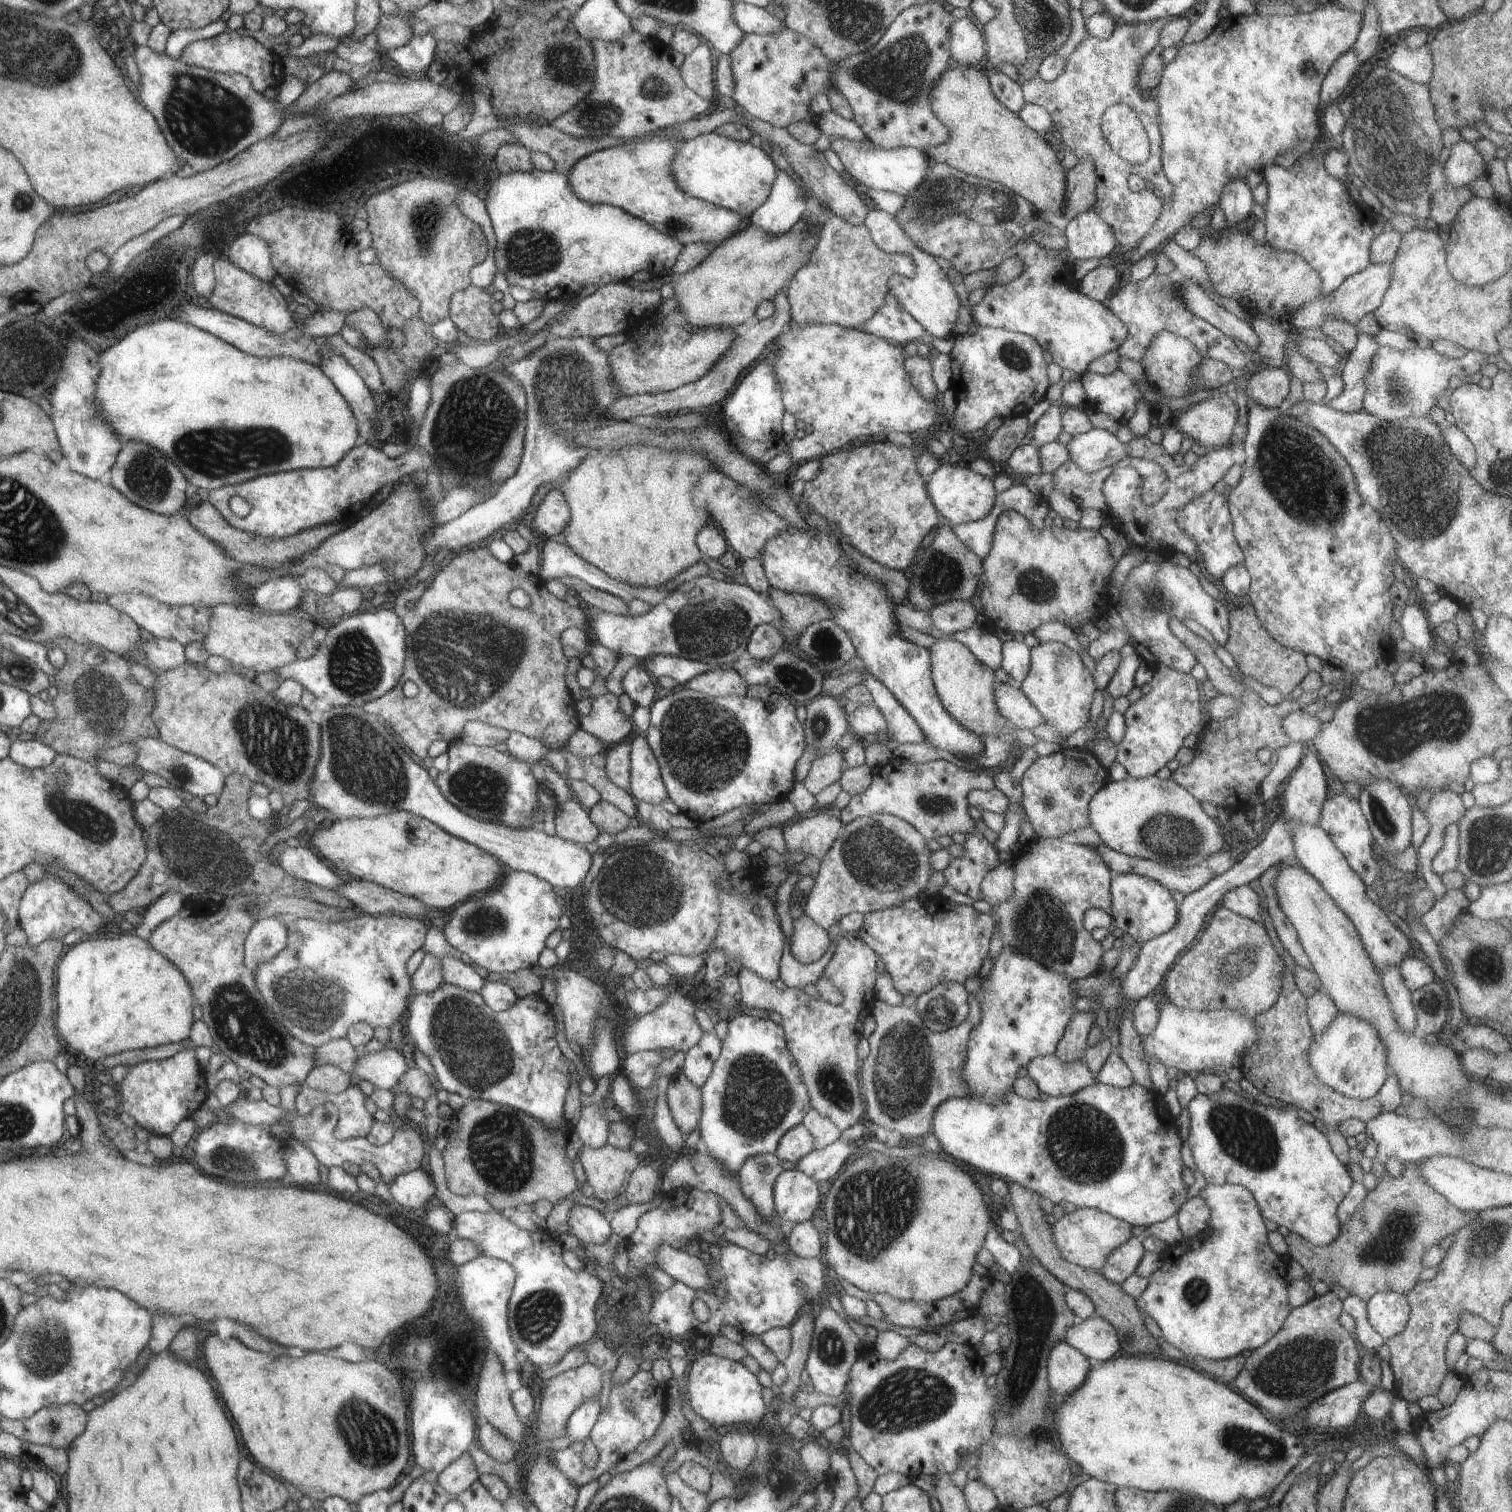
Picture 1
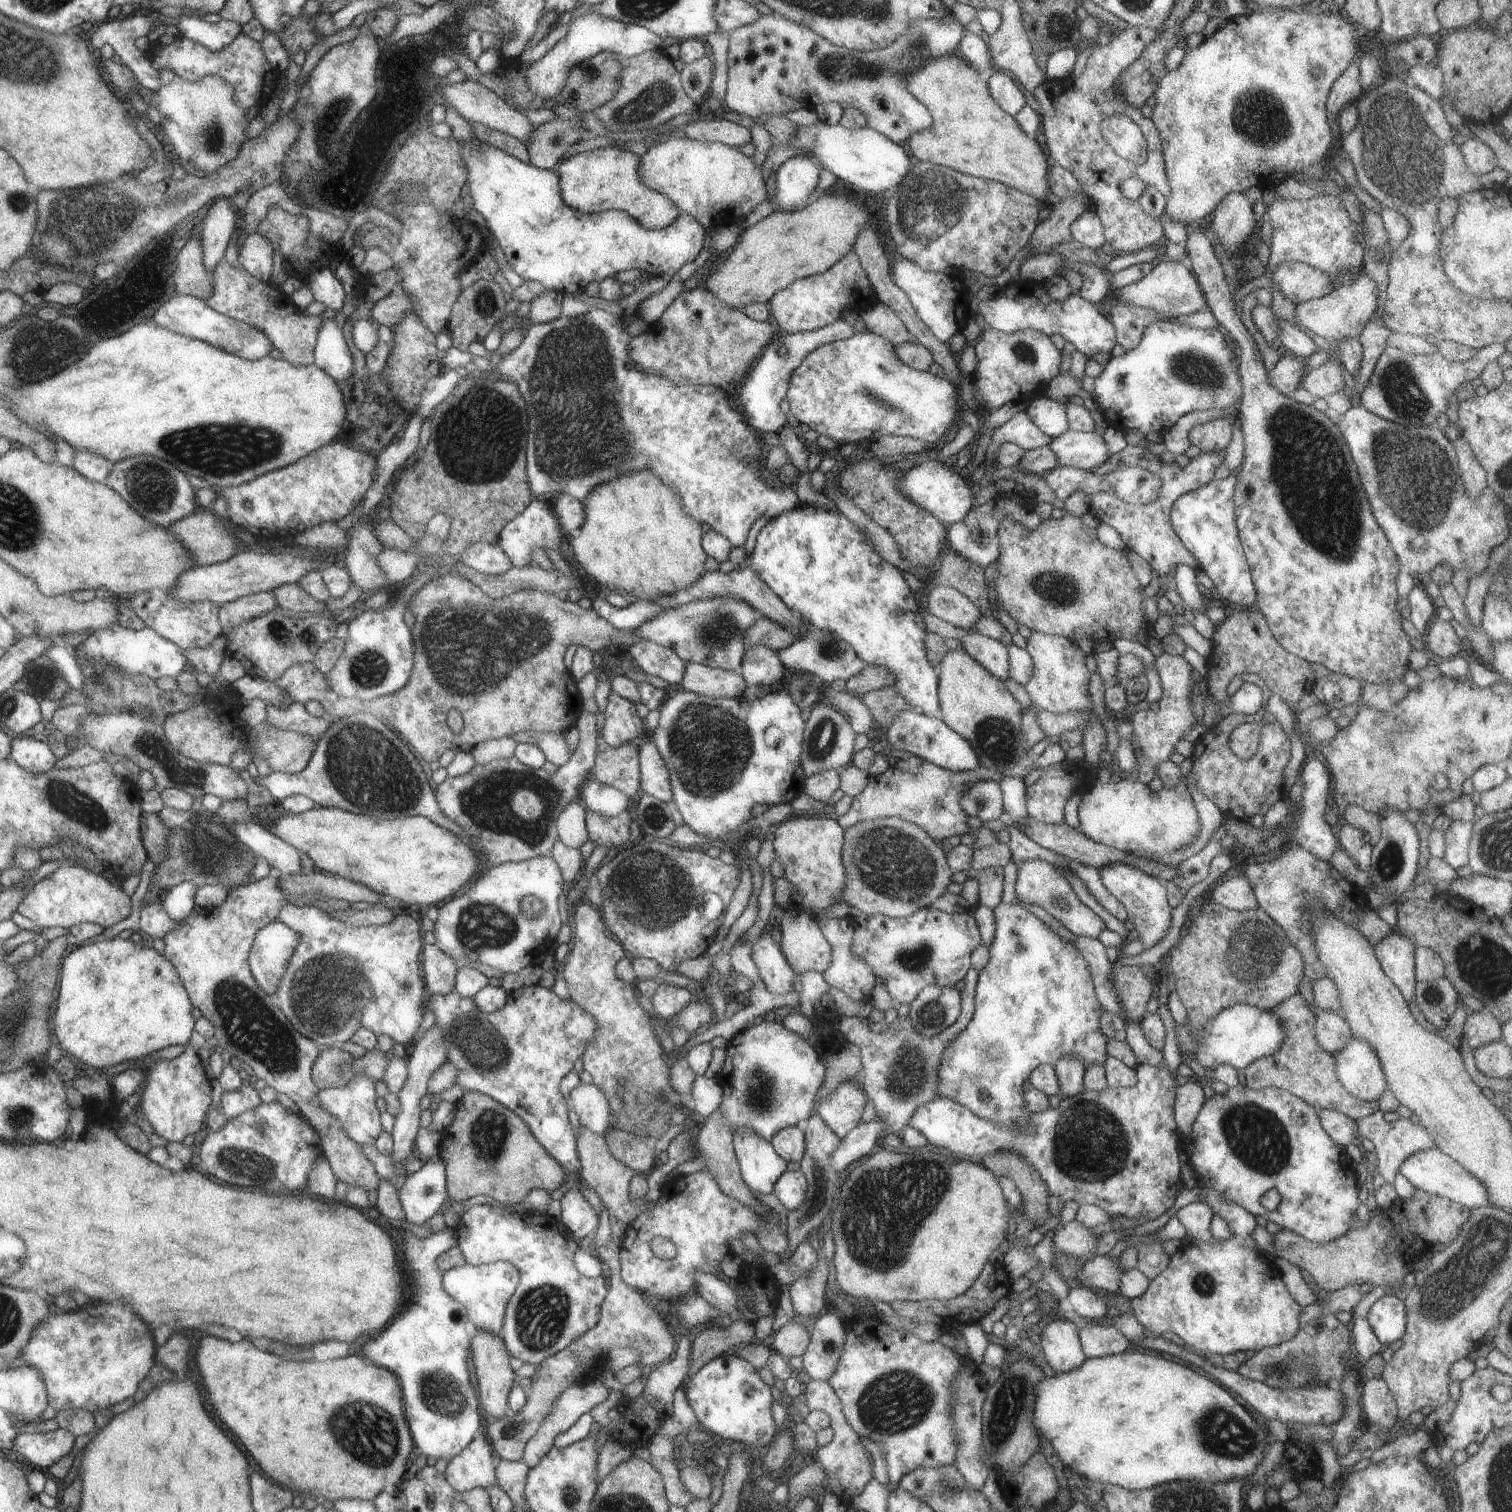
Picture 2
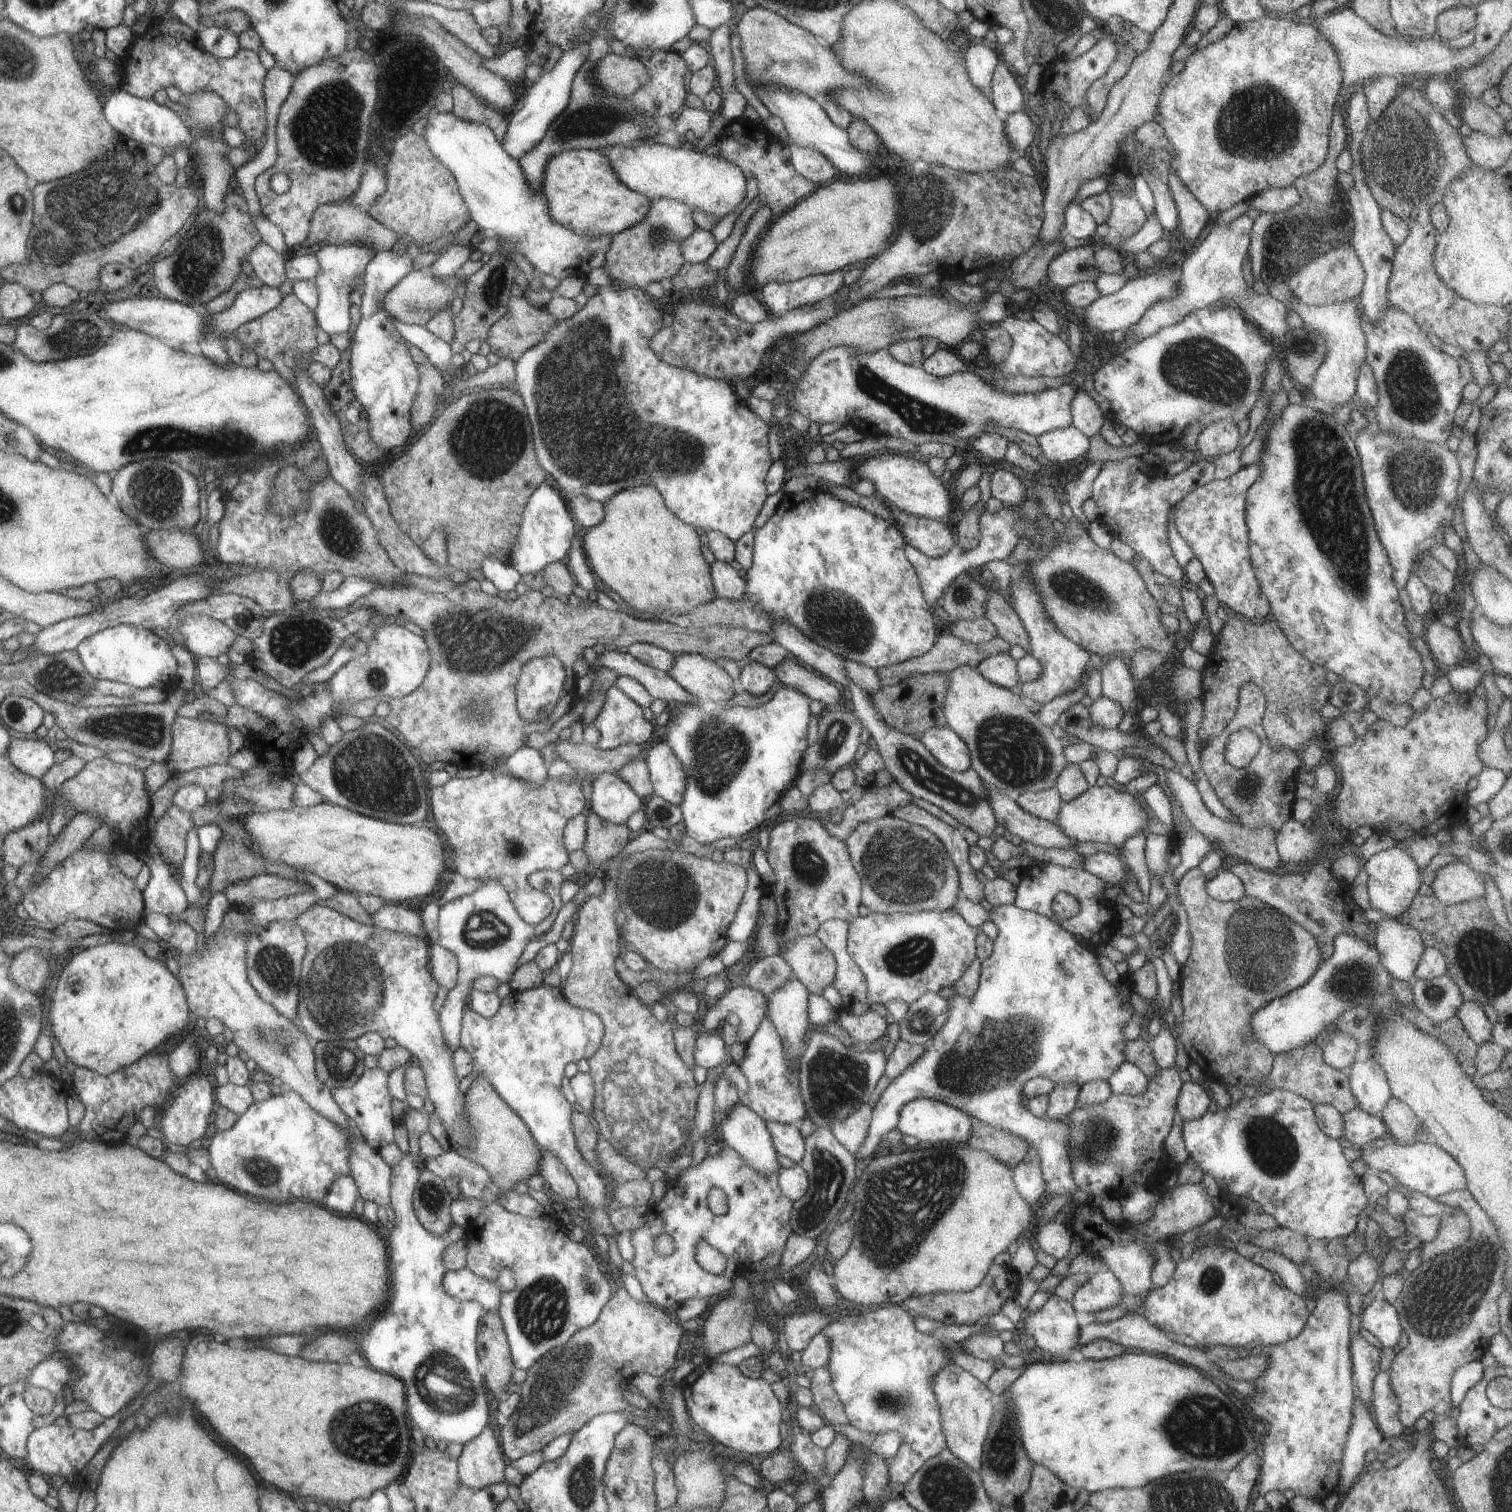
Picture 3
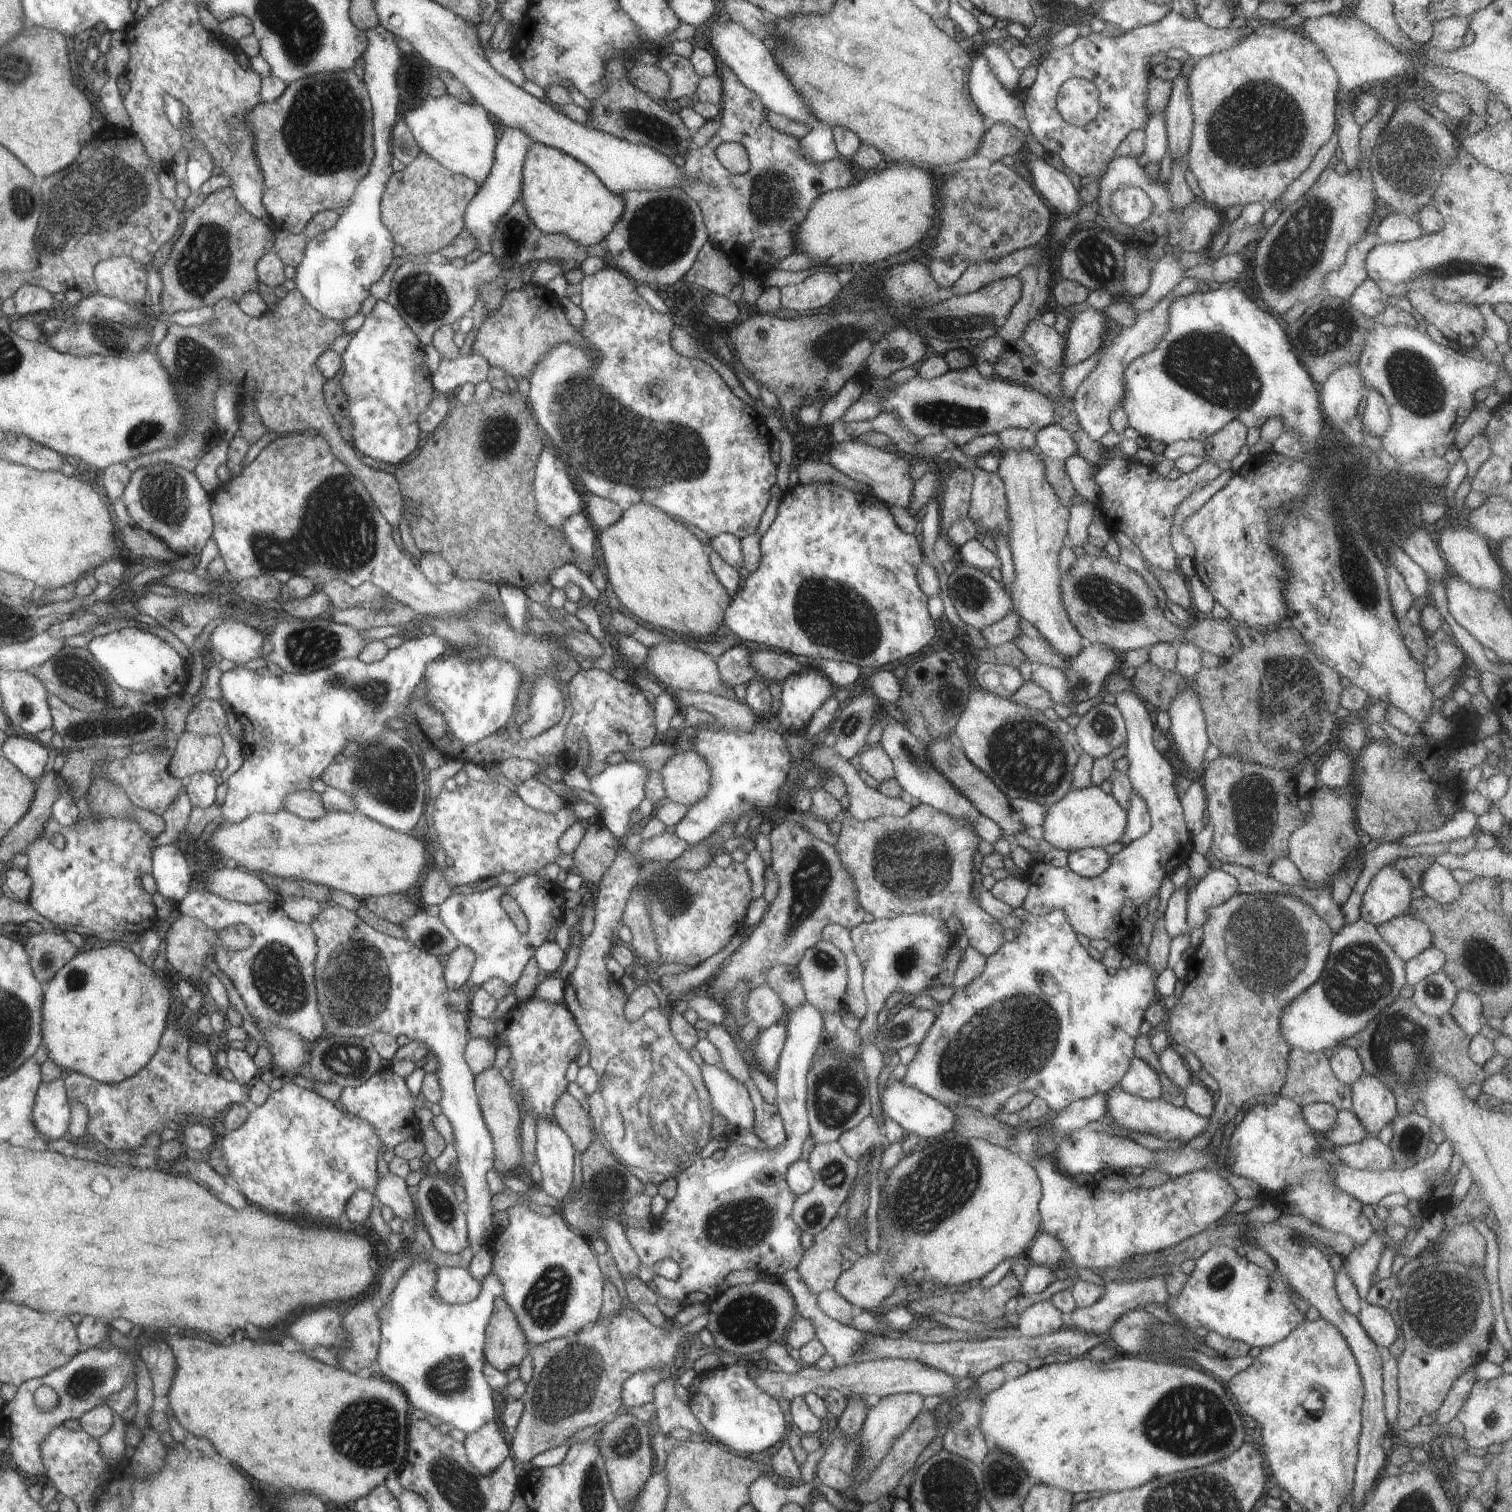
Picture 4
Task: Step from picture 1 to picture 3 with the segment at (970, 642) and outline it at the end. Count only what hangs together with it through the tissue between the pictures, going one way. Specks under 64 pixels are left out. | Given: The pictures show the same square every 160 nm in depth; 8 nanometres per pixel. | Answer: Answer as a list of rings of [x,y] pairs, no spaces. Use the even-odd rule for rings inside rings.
[[[998,653],[990,655],[984,659],[978,666],[978,672],[996,686],[1017,690],[1020,686],[1017,671],[1017,661],[1009,653]]]

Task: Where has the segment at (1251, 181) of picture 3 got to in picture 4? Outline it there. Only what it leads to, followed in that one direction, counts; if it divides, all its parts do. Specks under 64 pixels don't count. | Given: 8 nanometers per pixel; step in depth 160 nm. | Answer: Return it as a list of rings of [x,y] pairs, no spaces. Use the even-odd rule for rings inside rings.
[[[1262,22],[1254,32],[1245,38],[1238,46],[1228,50],[1202,57],[1189,73],[1189,95],[1193,110],[1193,131],[1189,146],[1188,166],[1198,181],[1202,190],[1201,196],[1206,202],[1217,210],[1224,211],[1230,206],[1245,207],[1250,203],[1262,203],[1270,206],[1288,190],[1288,186],[1296,180],[1309,166],[1312,159],[1324,144],[1326,144],[1335,131],[1337,94],[1340,90],[1339,78],[1336,70],[1324,53],[1308,37],[1296,28],[1282,27],[1275,23]]]

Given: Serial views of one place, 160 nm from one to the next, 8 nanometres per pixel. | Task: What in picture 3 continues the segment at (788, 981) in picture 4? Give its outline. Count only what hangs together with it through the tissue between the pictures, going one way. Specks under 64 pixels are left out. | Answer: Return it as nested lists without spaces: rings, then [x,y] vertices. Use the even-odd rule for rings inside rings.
[[[775,954],[753,962],[746,975],[746,985],[761,992],[765,997],[776,992],[790,977],[794,976],[790,965]]]

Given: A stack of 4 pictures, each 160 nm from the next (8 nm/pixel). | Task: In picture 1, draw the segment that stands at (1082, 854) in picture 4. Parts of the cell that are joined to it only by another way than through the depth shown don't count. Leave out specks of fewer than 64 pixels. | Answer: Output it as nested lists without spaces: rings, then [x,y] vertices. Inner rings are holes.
[[[1123,873],[1111,881],[1111,908],[1114,926],[1134,937],[1138,944],[1144,944],[1169,932],[1177,922],[1178,906],[1172,894],[1150,878]]]

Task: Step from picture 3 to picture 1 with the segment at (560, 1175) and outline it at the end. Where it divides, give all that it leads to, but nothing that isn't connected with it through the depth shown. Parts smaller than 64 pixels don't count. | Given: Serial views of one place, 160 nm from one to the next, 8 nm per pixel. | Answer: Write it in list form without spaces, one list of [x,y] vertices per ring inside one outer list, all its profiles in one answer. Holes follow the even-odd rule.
[[[576,1203],[568,1219],[569,1232],[578,1238],[581,1245],[603,1244],[613,1233],[609,1218],[593,1207]]]

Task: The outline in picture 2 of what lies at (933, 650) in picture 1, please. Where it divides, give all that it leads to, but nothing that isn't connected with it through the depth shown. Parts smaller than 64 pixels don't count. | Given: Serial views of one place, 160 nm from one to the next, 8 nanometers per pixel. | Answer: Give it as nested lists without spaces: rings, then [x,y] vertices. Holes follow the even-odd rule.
[[[954,646],[939,664],[939,708],[942,710],[942,722],[954,732],[965,738],[974,749],[979,766],[1000,771],[1002,777],[1024,779],[1031,771],[1032,764],[1038,762],[1030,745],[1025,744],[1025,734],[1021,730],[1023,708],[1004,685],[1004,681],[990,674],[974,657],[965,650]]]

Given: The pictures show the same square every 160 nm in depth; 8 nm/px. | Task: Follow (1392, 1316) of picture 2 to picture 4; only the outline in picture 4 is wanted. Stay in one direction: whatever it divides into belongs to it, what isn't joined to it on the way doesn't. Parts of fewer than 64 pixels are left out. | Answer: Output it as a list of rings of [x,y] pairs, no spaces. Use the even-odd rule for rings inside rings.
[[[1368,1305],[1366,1308],[1360,1309],[1356,1315],[1368,1336],[1378,1346],[1389,1348],[1396,1342],[1398,1328],[1385,1308]]]

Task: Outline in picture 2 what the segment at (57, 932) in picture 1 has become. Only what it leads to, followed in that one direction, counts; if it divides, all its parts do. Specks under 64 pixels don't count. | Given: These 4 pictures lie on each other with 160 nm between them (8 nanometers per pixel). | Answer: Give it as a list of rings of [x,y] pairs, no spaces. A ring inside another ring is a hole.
[[[63,864],[26,893],[17,911],[30,918],[39,928],[70,928],[75,924],[90,922],[106,929],[130,916],[130,896],[100,873],[83,865]]]

